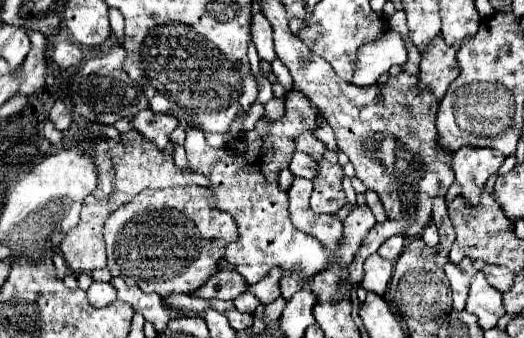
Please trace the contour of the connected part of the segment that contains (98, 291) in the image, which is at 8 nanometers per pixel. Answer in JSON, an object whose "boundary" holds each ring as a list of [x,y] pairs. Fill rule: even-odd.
{"boundary":[[[93,282],[91,288],[87,290],[87,298],[89,298],[91,306],[103,308],[103,306],[111,304],[113,300],[117,300],[117,292],[111,286],[111,282]]]}

